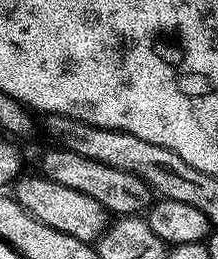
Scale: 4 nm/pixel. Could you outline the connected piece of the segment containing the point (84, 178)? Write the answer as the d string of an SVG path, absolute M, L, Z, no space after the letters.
M64 149L56 150L47 152L41 159L41 167L45 170L42 171L44 178L51 180L52 183L67 185L67 189L79 189L79 193L95 197L95 201L102 203L106 211L117 217L129 217L153 206L155 202L153 188L135 173L115 169L99 161L91 161L87 157L79 157L79 153L71 153Z

